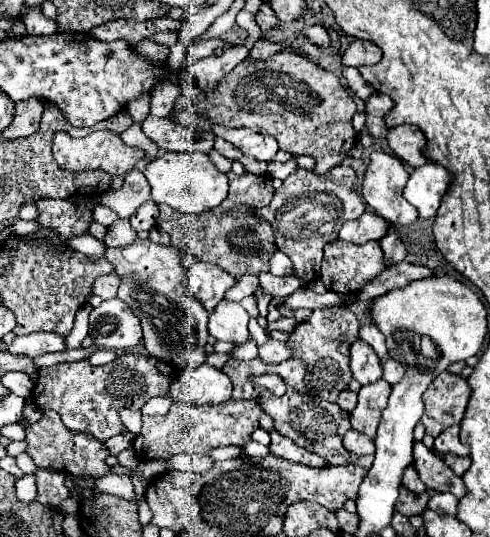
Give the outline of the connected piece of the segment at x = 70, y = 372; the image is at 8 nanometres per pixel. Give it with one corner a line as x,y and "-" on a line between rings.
121,353
111,363
93,367
87,359
77,363
57,363
53,367
39,369
39,381
33,387
33,399
41,409
55,409
67,429
89,433
97,441
107,441
113,435
125,433
119,411
125,407
141,409
151,397
165,395
171,381
175,379
175,369
157,361
149,355

